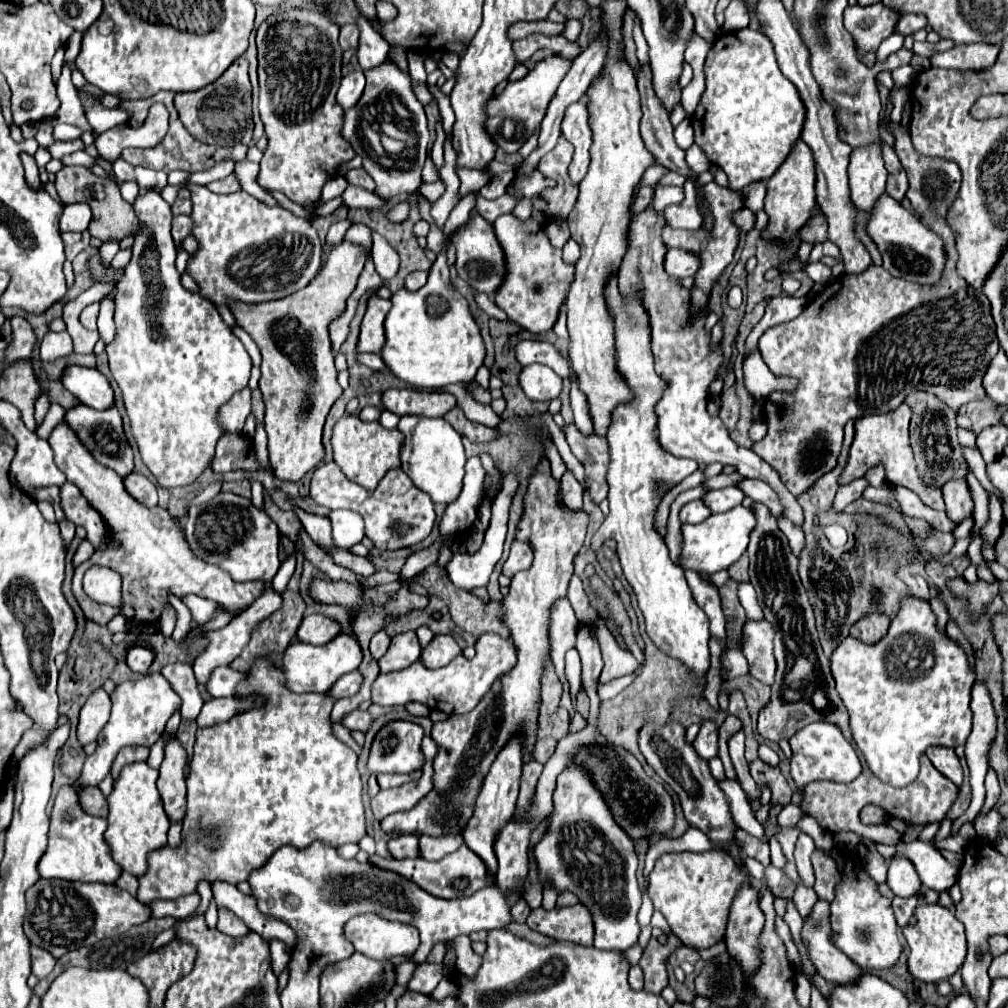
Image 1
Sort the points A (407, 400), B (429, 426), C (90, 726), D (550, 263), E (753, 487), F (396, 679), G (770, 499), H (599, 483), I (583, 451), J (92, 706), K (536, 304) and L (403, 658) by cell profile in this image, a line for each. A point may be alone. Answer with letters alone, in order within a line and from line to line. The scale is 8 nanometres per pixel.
A
B
C J
D K
E G
F
H I
L

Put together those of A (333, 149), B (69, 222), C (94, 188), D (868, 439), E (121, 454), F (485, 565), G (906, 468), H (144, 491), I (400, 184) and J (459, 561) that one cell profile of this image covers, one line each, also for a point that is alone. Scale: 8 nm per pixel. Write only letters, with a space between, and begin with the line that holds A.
A
B
C
D G
E
F J
H
I

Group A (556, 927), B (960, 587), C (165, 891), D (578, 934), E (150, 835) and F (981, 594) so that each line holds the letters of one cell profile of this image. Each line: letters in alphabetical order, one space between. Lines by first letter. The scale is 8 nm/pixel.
A D
B F
C
E

